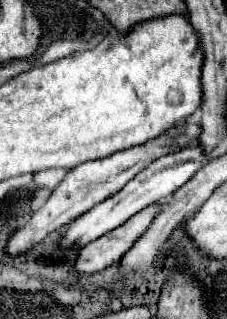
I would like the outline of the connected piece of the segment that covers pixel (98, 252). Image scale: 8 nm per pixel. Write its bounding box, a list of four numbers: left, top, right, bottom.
[77,205,161,273]

